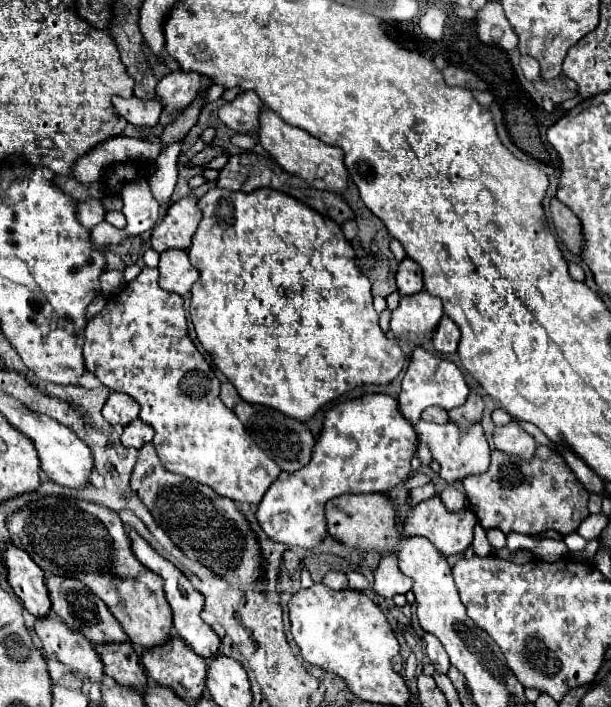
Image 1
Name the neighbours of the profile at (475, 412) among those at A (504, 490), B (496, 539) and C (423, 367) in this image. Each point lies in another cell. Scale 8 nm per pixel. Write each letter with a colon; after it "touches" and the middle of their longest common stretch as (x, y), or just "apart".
A: apart
B: apart
C: touches (464, 401)

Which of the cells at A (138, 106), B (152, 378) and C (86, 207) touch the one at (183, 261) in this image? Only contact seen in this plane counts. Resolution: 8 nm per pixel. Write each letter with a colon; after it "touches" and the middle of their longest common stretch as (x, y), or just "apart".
A: apart
B: touches (164, 288)
C: apart

